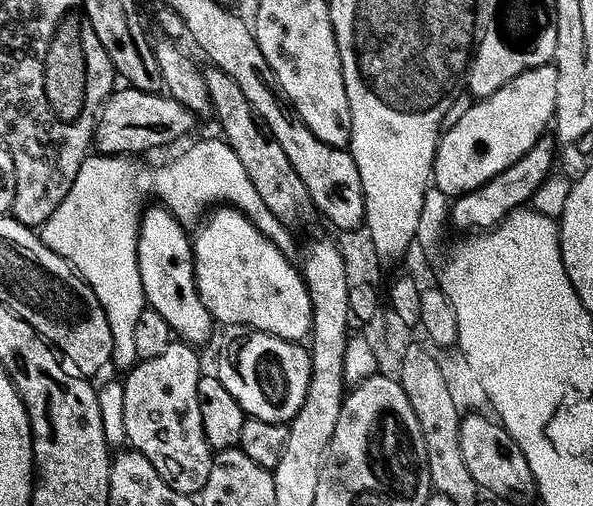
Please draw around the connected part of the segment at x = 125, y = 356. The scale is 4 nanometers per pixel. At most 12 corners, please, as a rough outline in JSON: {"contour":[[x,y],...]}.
{"contour":[[91,155],[40,232],[139,363],[138,172]]}

